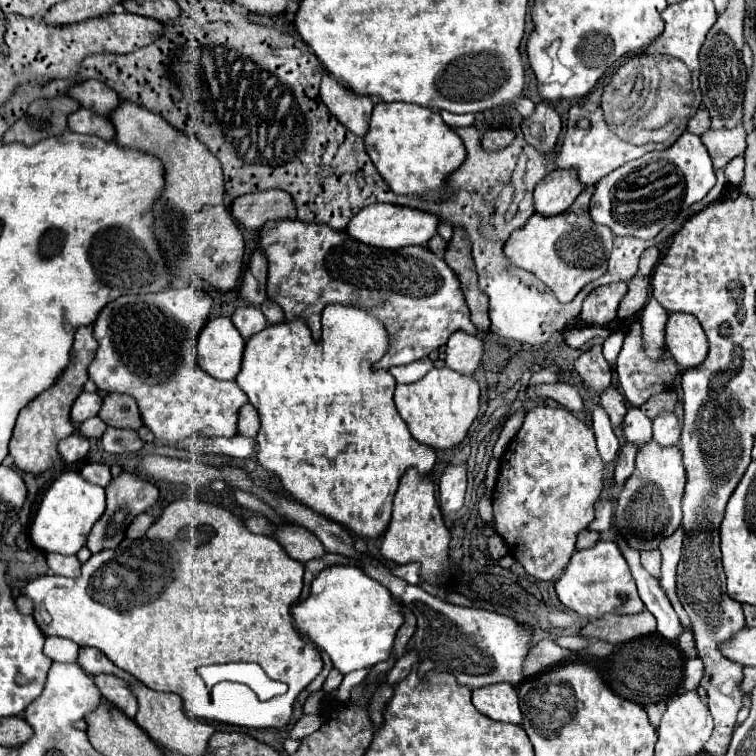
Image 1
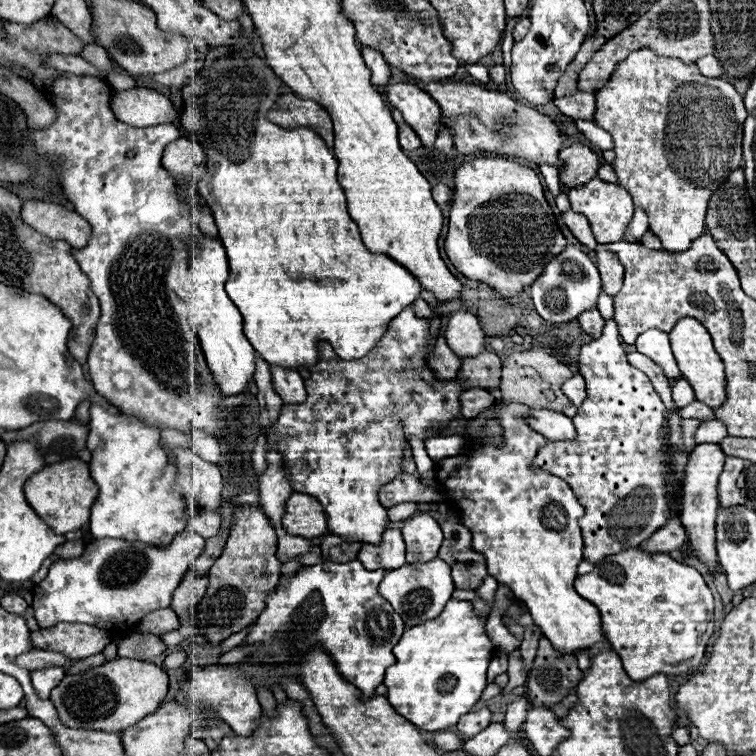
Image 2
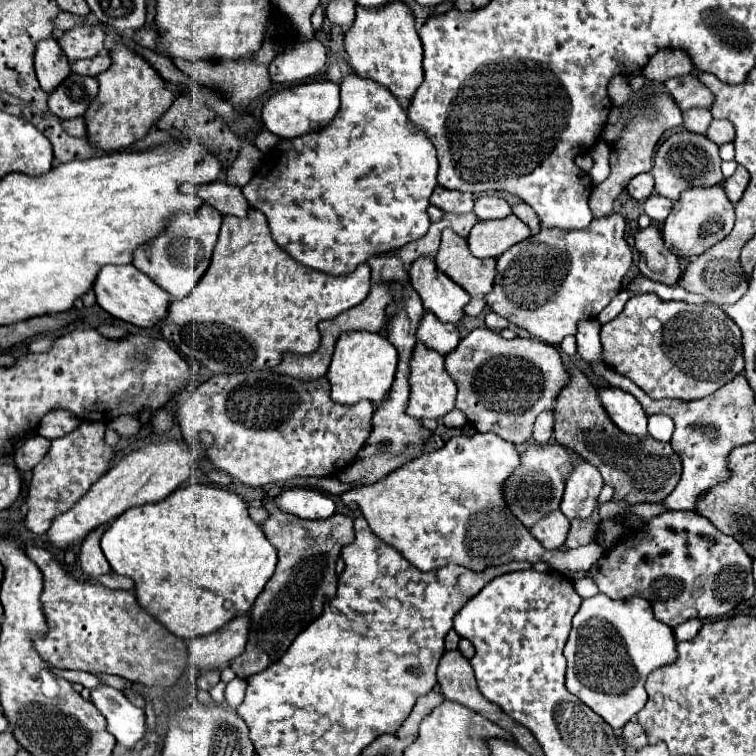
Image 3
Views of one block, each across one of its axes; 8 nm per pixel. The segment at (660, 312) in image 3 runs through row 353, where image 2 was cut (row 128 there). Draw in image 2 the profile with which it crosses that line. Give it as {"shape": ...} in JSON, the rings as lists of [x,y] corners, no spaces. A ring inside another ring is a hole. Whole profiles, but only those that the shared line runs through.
{"shape":[[[640,48],[618,64],[608,84],[596,94],[594,120],[612,136],[612,150],[616,154],[612,168],[618,184],[626,186],[634,204],[642,206],[648,214],[650,232],[660,238],[664,250],[688,250],[694,238],[704,232],[708,200],[718,188],[718,182],[726,180],[742,164],[742,124],[746,120],[742,96],[728,80],[702,76],[696,64],[656,56],[650,48]]]}

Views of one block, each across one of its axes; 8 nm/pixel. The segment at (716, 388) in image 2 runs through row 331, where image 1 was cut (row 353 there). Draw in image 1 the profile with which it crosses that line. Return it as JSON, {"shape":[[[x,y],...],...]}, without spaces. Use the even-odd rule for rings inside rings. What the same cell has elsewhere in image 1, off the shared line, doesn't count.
{"shape":[[[670,312],[666,322],[666,348],[680,368],[698,366],[708,354],[708,342],[698,318],[686,312]]]}

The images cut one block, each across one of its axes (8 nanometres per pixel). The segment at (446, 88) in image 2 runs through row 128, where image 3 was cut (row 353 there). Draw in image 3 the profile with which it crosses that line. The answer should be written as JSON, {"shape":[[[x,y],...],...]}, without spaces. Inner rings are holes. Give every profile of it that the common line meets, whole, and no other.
{"shape":[[[488,328],[472,330],[458,344],[458,348],[446,356],[446,370],[458,386],[456,408],[466,414],[468,422],[478,432],[494,432],[512,444],[524,444],[532,438],[532,426],[536,416],[544,410],[554,410],[560,390],[570,382],[570,374],[554,346],[536,338],[506,340],[498,332],[492,332]]]}

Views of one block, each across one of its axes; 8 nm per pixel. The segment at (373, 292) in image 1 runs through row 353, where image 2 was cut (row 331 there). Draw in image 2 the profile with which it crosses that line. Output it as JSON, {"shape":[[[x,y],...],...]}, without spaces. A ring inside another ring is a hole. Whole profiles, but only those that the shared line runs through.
{"shape":[[[406,306],[390,322],[382,340],[364,358],[350,362],[342,360],[334,354],[328,342],[318,342],[320,360],[310,368],[310,378],[306,380],[306,402],[284,404],[278,420],[272,424],[268,440],[278,446],[278,452],[282,454],[290,486],[294,492],[310,494],[322,504],[328,532],[342,534],[344,538],[358,538],[360,542],[378,542],[388,524],[388,514],[378,500],[378,492],[402,472],[402,462],[406,458],[404,446],[410,446],[410,438],[422,442],[428,440],[434,434],[434,428],[446,428],[458,418],[462,410],[460,396],[466,388],[460,384],[460,378],[440,380],[430,368],[430,356],[436,348],[430,338],[430,320],[418,318],[414,306]]]}

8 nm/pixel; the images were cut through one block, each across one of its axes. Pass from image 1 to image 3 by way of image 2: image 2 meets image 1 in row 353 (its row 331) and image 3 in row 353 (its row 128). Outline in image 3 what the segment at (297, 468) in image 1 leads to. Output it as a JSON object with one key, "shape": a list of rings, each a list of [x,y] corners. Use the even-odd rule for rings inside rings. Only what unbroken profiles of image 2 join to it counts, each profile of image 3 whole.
{"shape":[[[250,210],[248,218],[224,216],[220,238],[216,242],[210,268],[202,282],[182,300],[174,300],[164,320],[162,336],[176,344],[186,358],[200,360],[214,374],[234,374],[246,370],[266,370],[282,362],[284,354],[306,356],[320,346],[318,322],[332,320],[340,312],[360,304],[370,292],[368,264],[360,264],[352,274],[326,276],[316,270],[308,270],[292,260],[270,236],[268,222],[258,210]]]}

